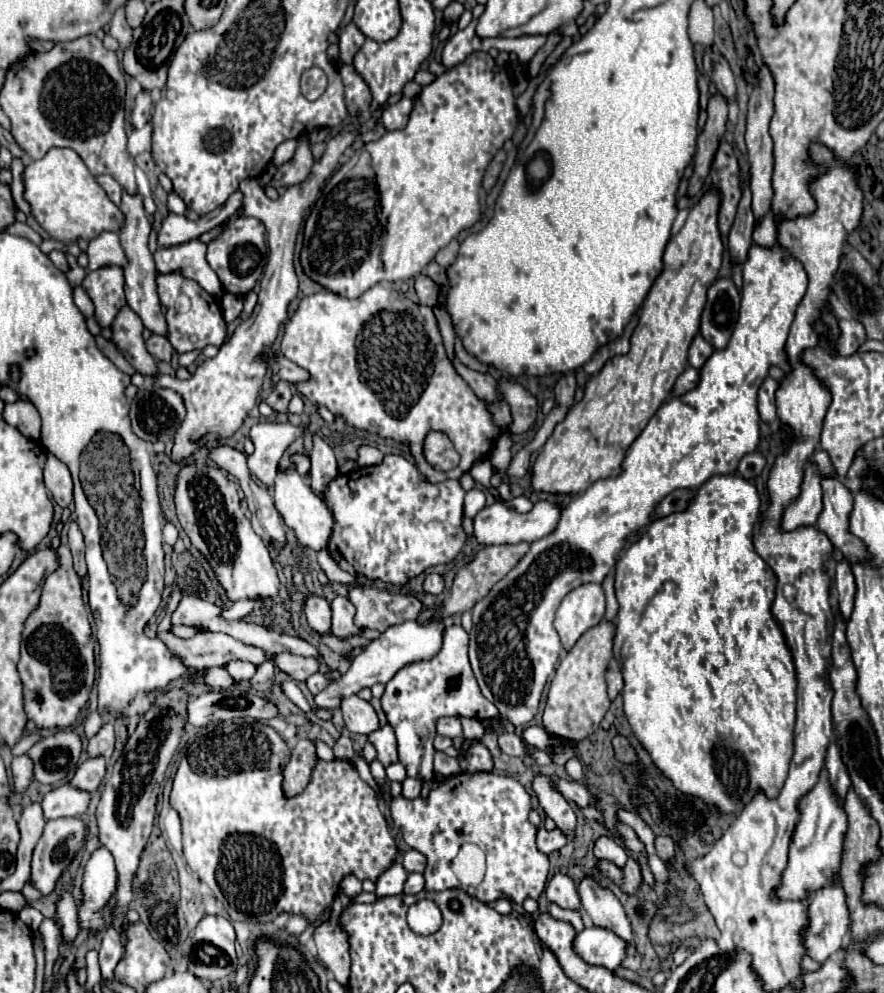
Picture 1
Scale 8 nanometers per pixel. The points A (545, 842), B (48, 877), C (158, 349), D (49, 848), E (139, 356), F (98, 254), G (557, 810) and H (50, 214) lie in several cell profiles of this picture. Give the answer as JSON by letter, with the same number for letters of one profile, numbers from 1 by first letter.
{"A":1,"B":2,"C":3,"D":2,"E":4,"F":5,"G":6,"H":7}

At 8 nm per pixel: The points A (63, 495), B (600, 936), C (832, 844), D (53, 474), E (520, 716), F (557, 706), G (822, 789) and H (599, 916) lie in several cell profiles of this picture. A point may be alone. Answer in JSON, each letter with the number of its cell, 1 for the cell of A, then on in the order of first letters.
{"A":1,"B":2,"C":3,"D":1,"E":4,"F":5,"G":3,"H":6}

